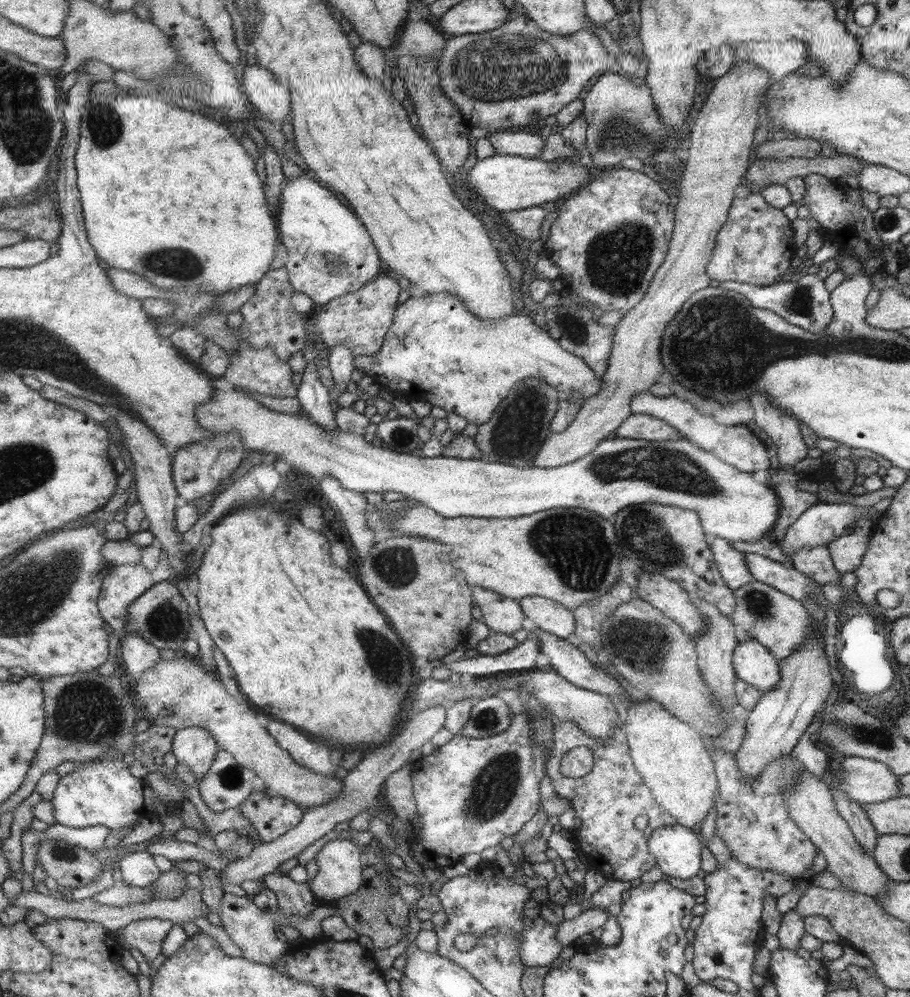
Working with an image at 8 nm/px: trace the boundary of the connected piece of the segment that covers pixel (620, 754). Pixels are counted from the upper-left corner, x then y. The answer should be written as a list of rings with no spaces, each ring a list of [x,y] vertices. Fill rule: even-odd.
[[[554,717],[554,722],[553,744],[546,760],[546,774],[552,779],[557,796],[566,798],[574,814],[581,820],[572,837],[577,850],[586,858],[588,868],[602,872],[607,880],[625,882],[639,878],[643,872],[656,865],[654,855],[648,850],[648,836],[655,829],[672,825],[676,819],[652,797],[647,784],[632,763],[631,748],[621,729],[621,721],[614,724],[612,736],[608,740],[585,734],[574,722],[558,720],[557,717]],[[577,746],[585,746],[591,750],[592,769],[589,774],[579,778],[561,776],[561,759]],[[640,814],[645,814],[648,818],[644,830],[637,830],[633,825],[635,816]]]

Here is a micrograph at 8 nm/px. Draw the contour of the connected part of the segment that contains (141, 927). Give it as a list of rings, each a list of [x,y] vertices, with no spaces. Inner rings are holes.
[[[167,919],[134,920],[129,926],[121,929],[122,934],[119,933],[117,936],[127,950],[136,948],[145,962],[150,963],[155,956],[159,956],[161,944],[172,928],[172,922]]]

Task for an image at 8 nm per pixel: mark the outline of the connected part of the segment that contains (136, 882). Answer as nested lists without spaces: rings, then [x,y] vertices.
[[[145,850],[123,856],[119,870],[122,881],[131,887],[147,887],[158,875],[152,855]]]

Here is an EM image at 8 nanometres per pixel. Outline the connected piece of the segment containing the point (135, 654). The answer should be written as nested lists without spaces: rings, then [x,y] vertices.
[[[125,633],[120,646],[121,657],[126,666],[128,678],[139,679],[145,670],[159,662],[160,652],[145,643],[139,634]]]

